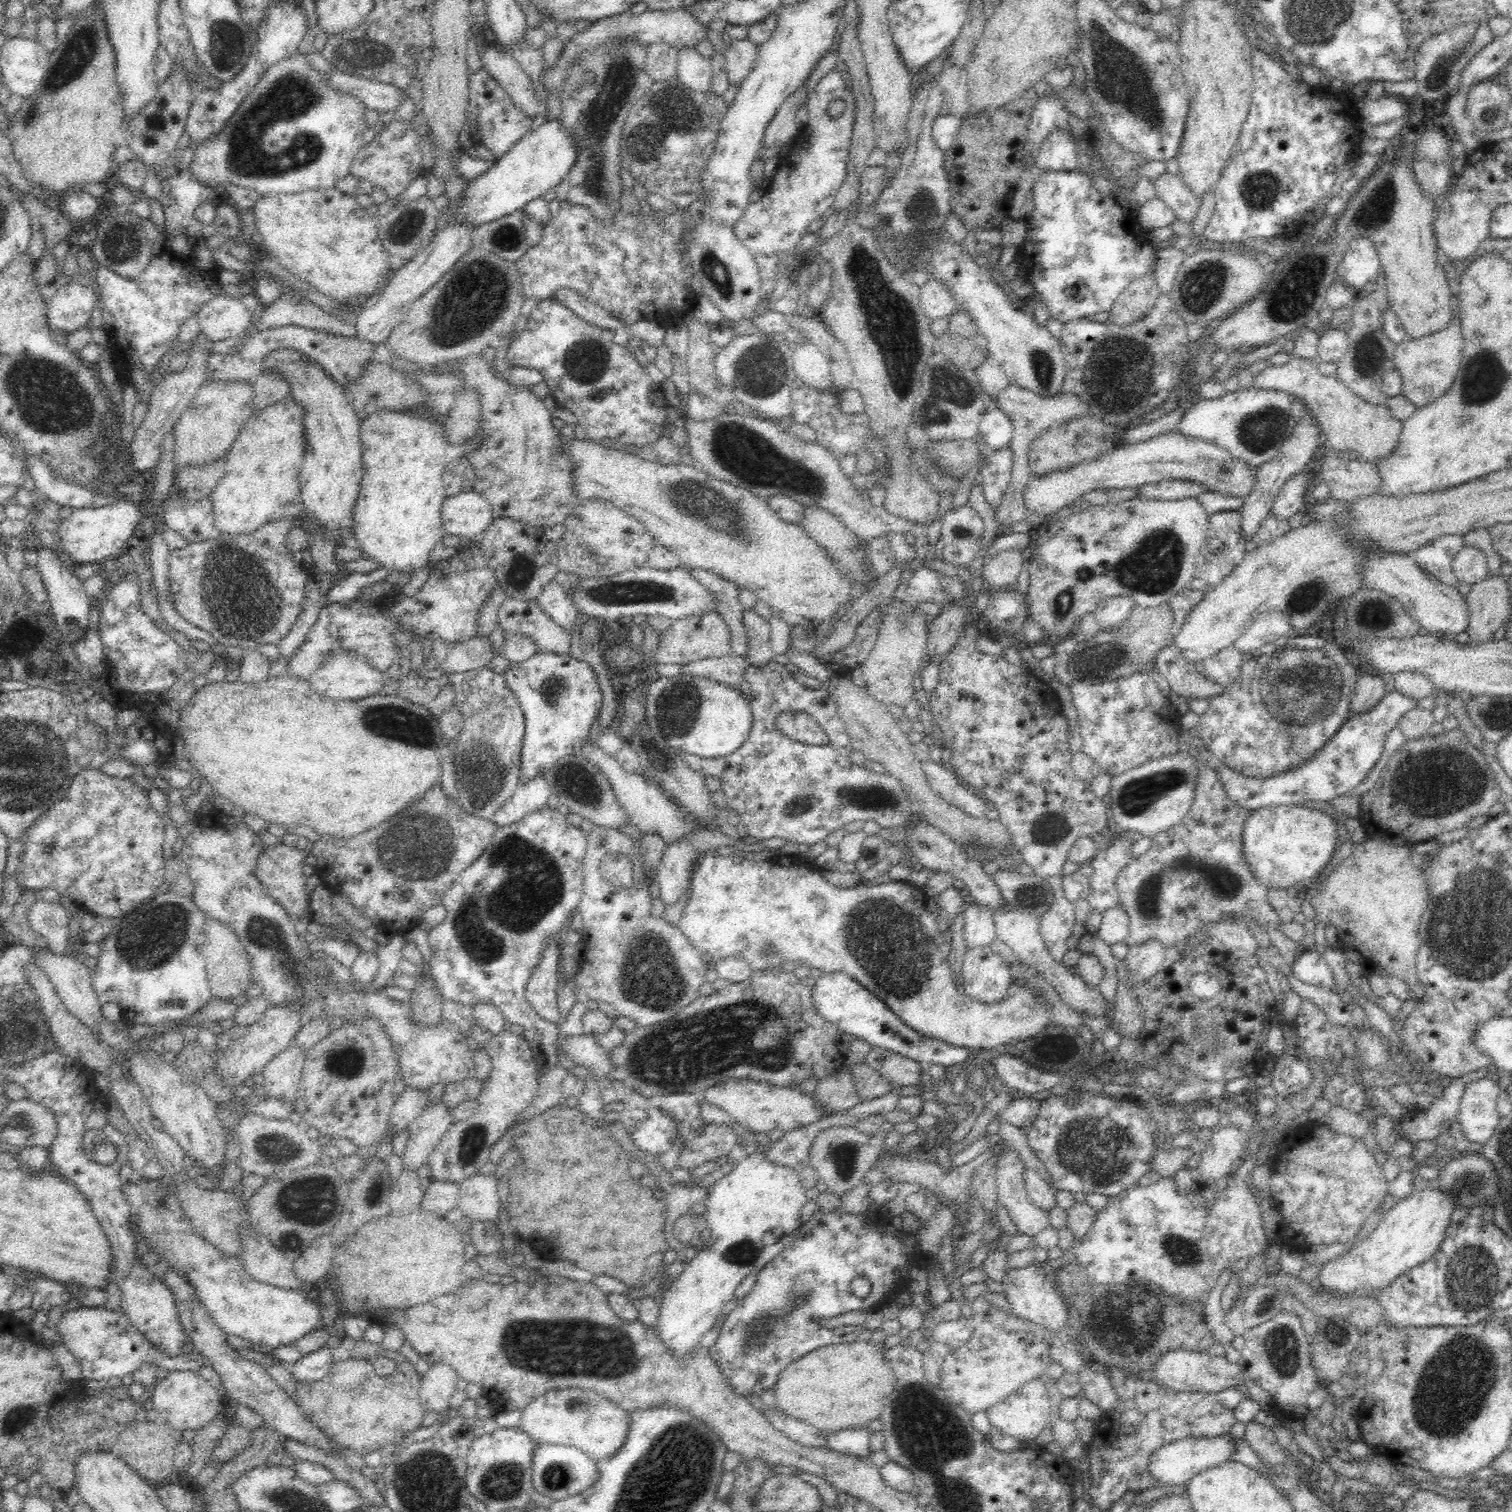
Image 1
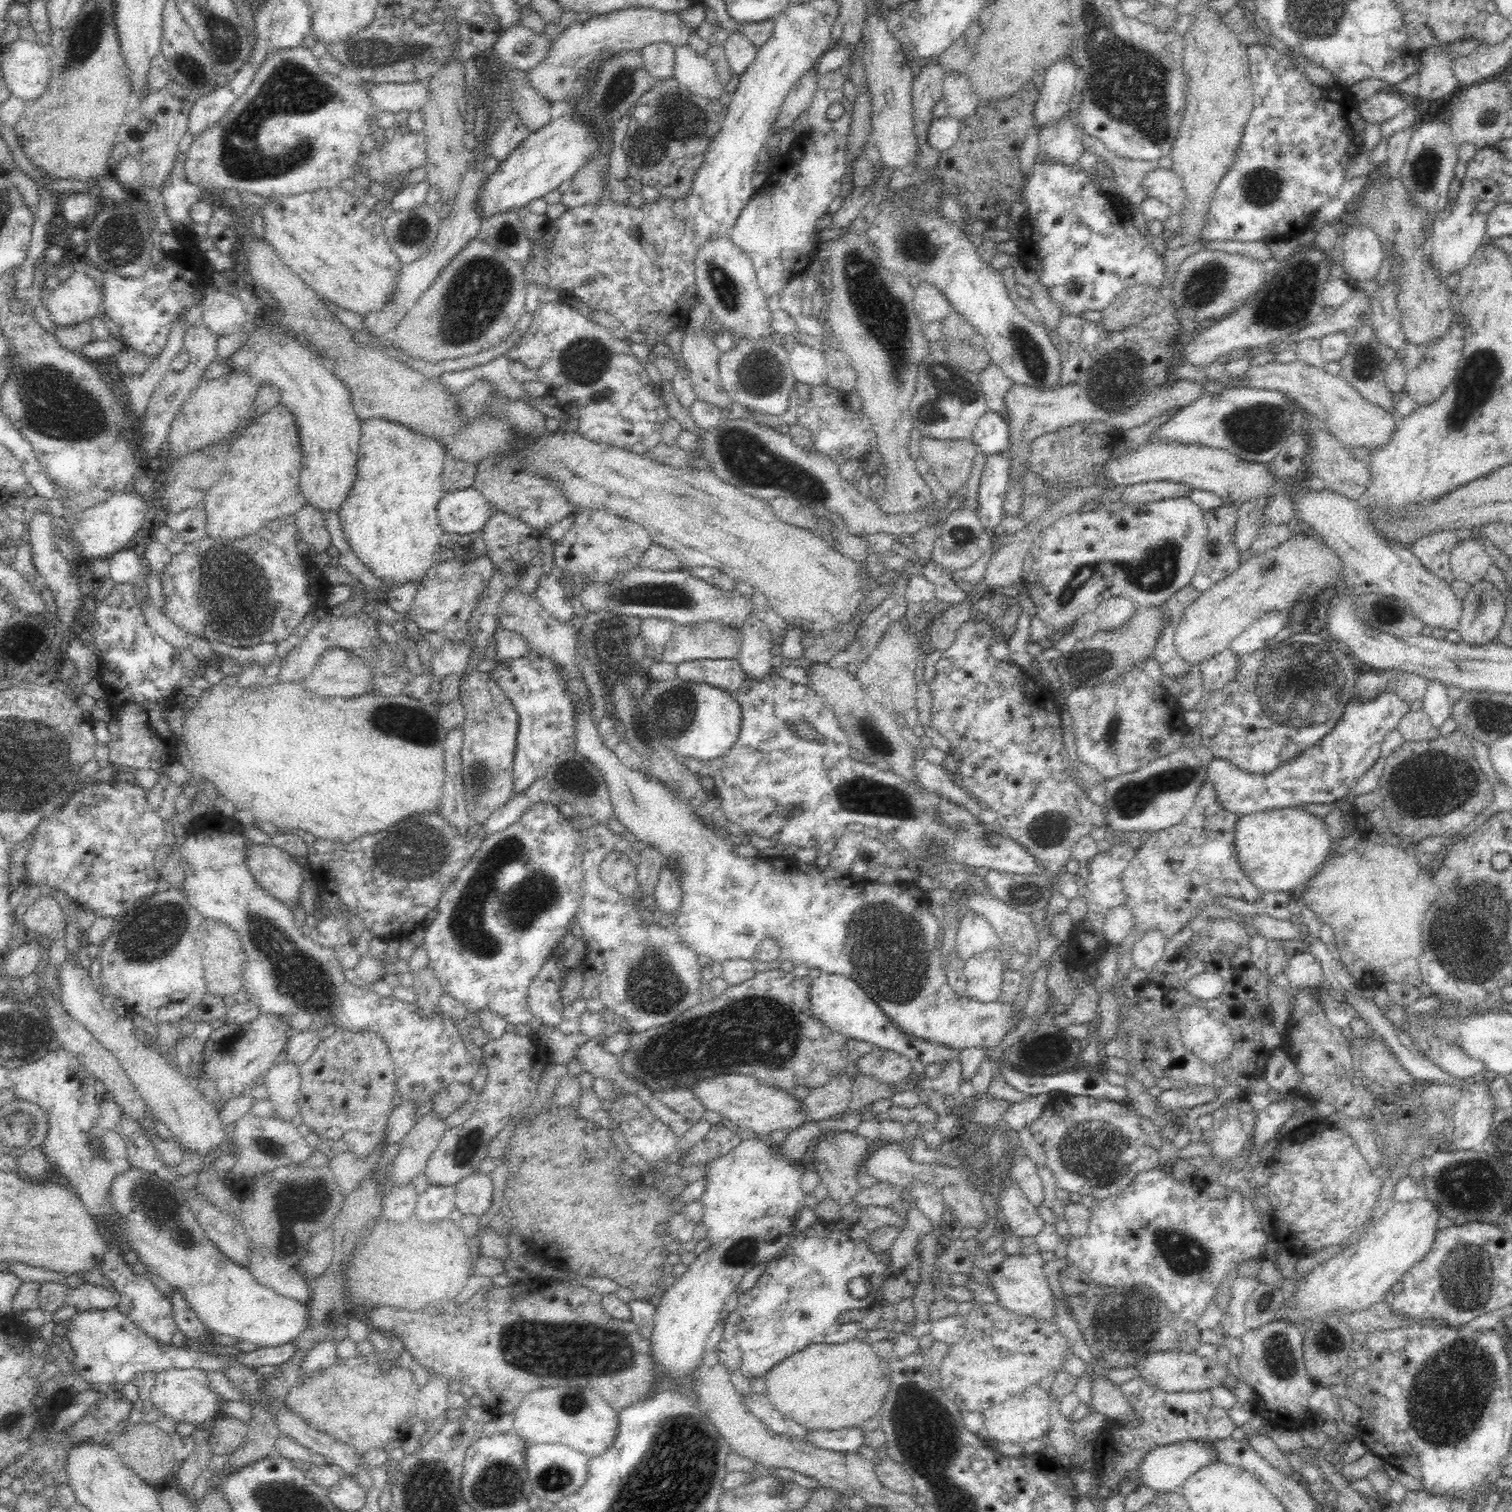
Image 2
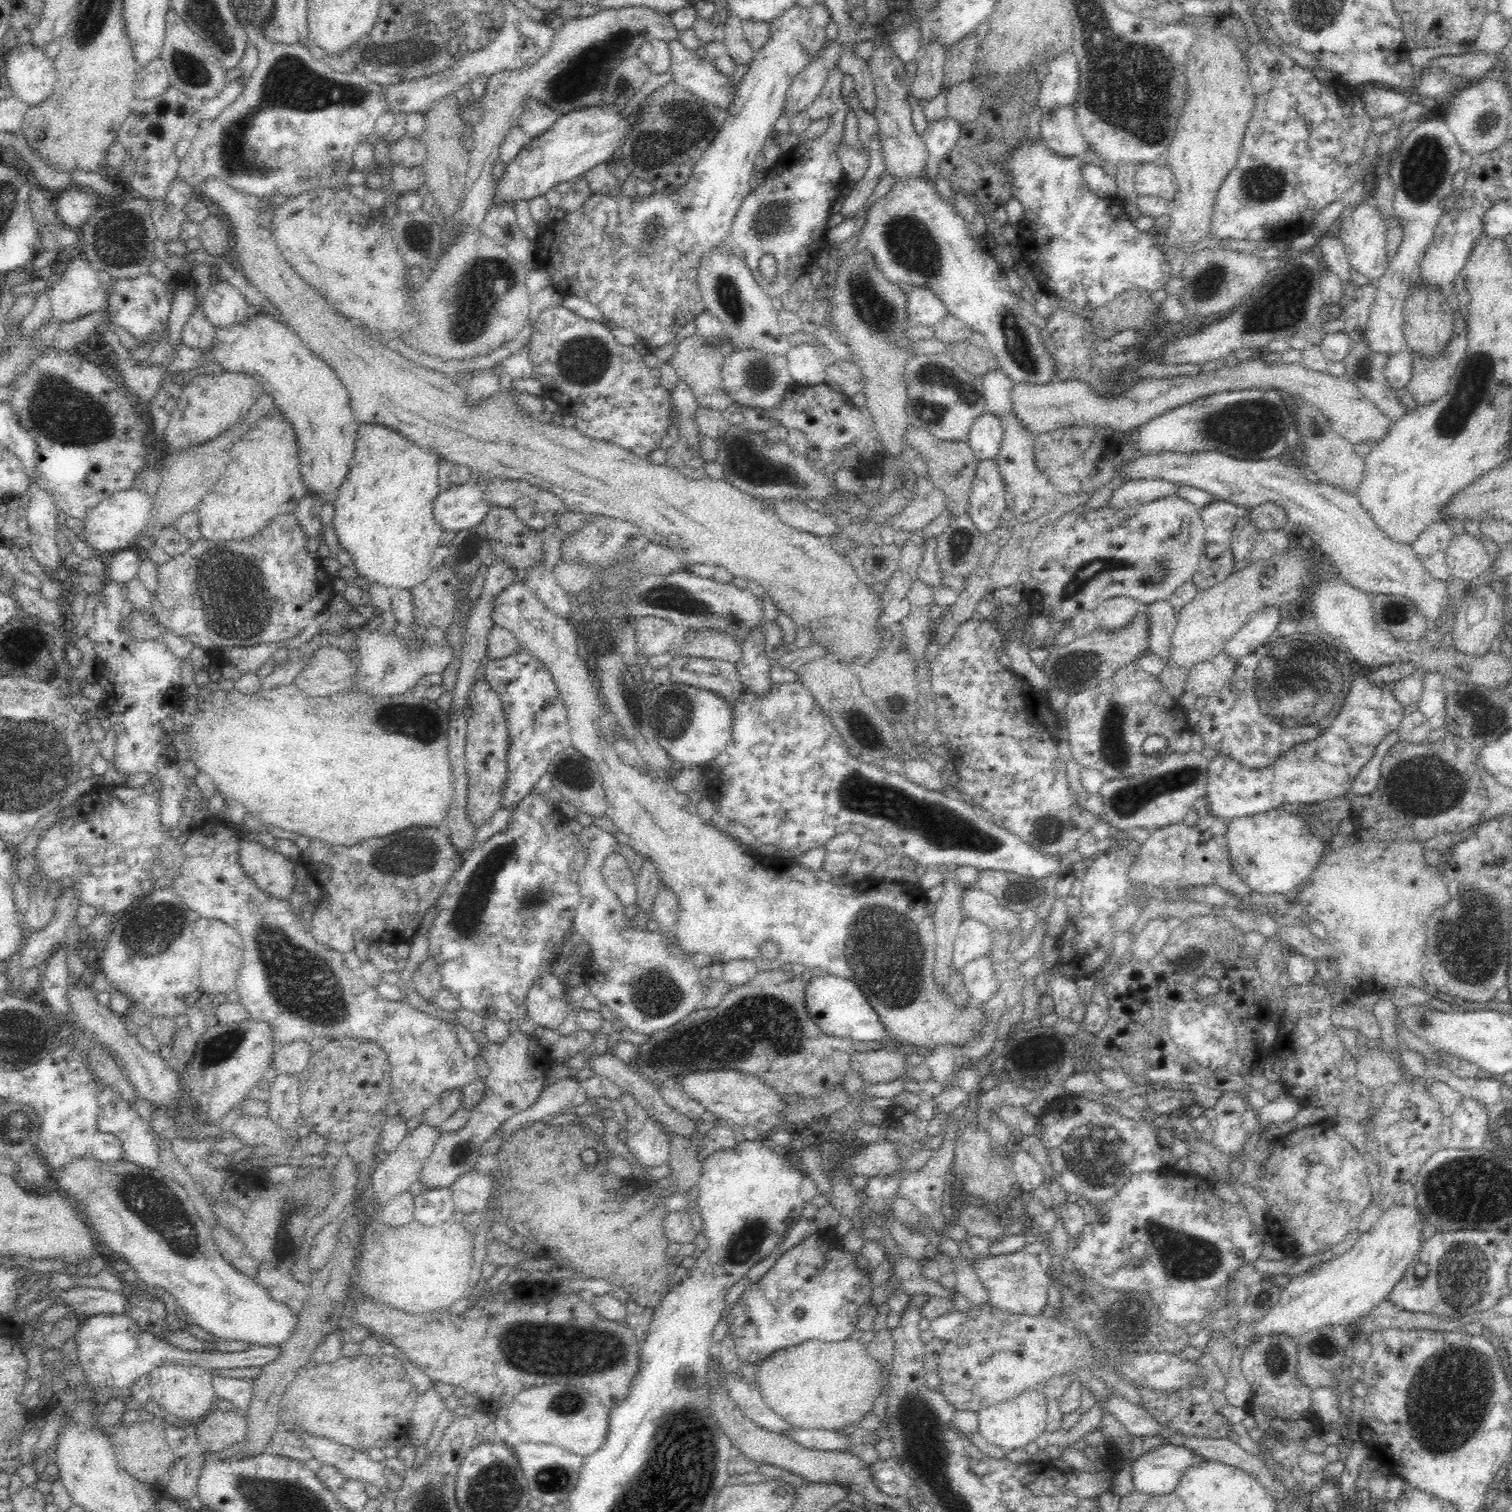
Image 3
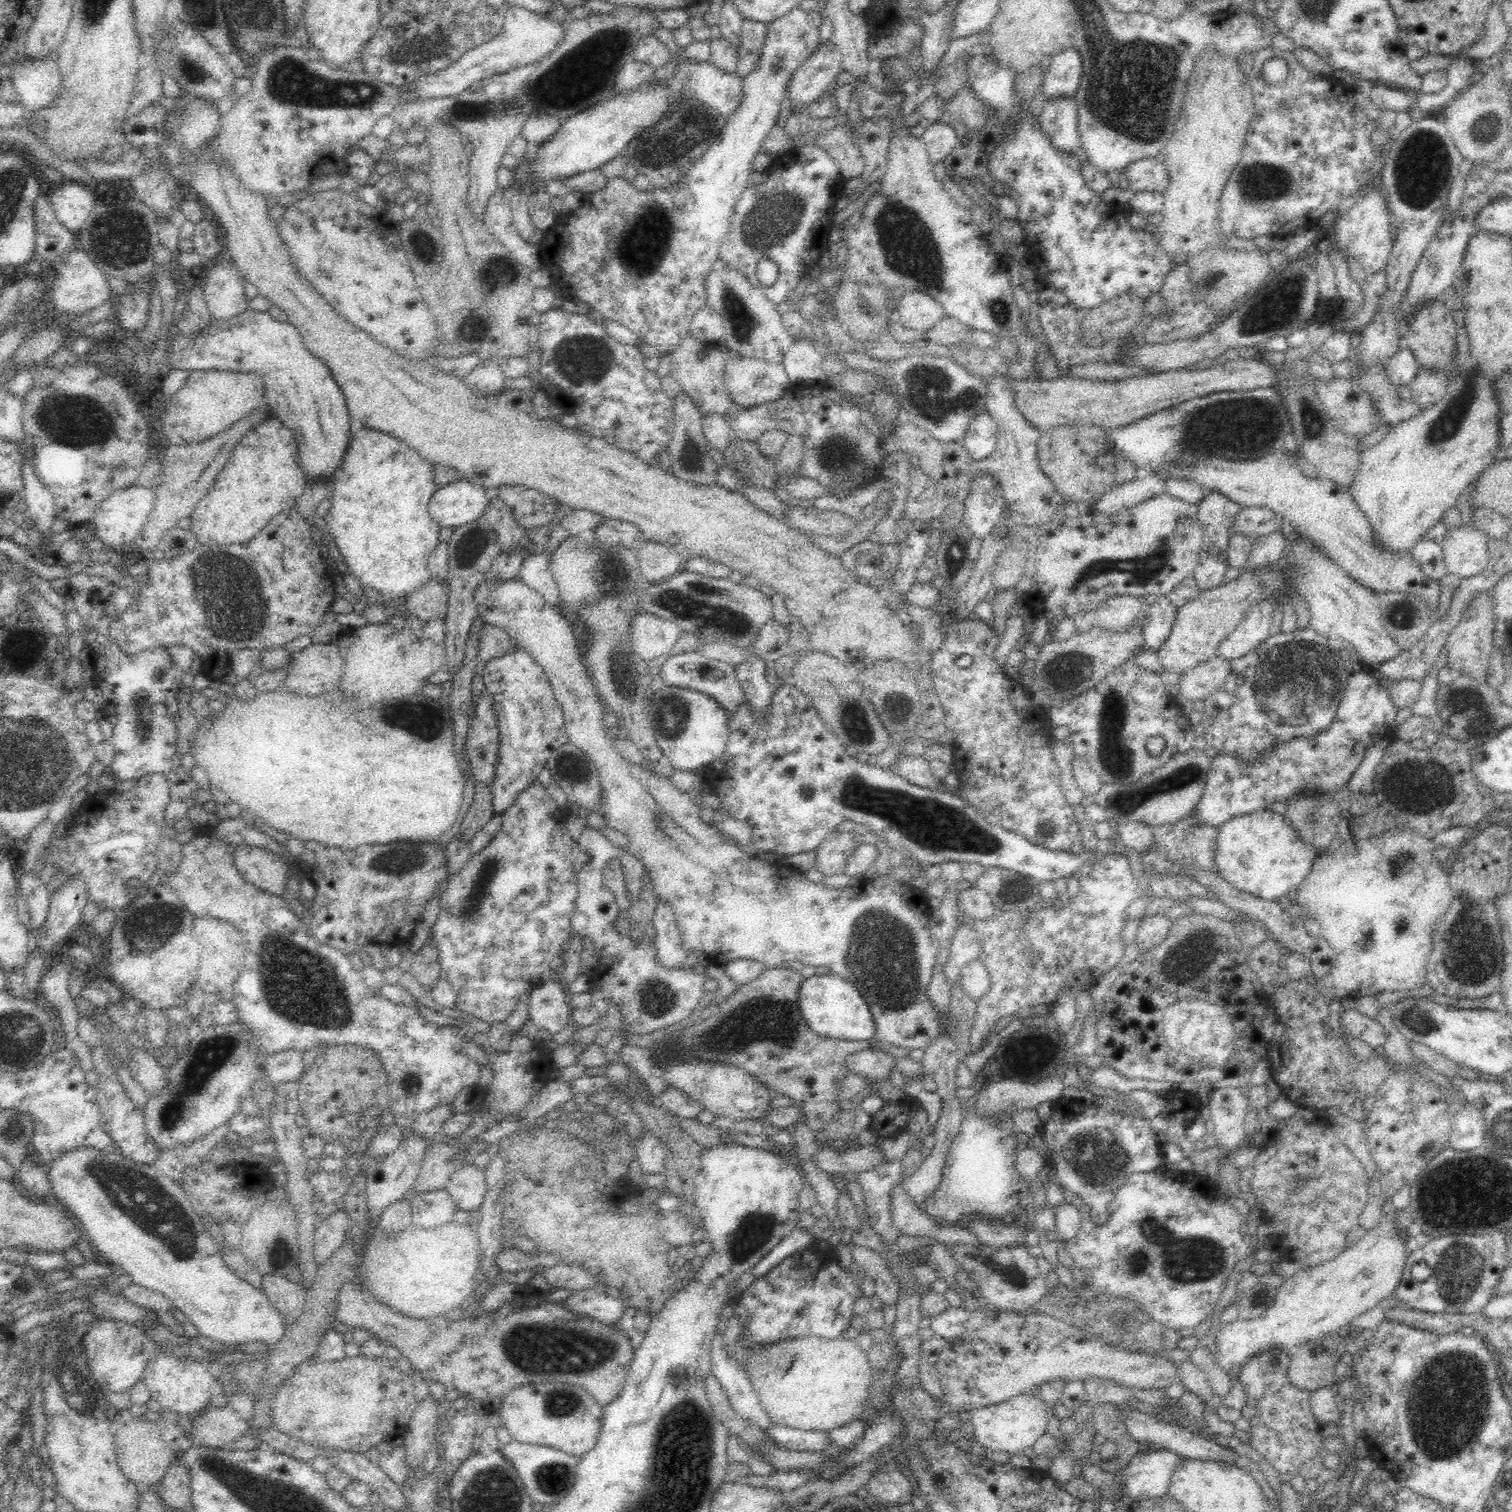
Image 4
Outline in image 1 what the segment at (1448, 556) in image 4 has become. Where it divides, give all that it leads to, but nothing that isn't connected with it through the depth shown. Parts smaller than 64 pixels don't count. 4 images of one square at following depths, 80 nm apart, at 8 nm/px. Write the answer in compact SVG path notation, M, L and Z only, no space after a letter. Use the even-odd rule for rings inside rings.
M1464 545L1451 562L1452 571L1460 582L1475 585L1488 575L1487 556L1479 548Z

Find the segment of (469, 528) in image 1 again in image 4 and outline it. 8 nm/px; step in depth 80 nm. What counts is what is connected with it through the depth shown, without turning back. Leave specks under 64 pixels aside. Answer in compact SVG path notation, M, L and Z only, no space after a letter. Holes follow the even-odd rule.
M466 479L449 482L437 488L428 502L432 520L441 527L456 529L464 523L482 517L488 506L490 492Z

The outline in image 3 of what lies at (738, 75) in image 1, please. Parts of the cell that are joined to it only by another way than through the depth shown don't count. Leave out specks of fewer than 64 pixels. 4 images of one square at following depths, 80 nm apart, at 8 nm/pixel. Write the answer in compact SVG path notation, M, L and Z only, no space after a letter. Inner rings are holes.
M728 11L721 24L724 30L723 42L730 57L734 59L736 65L750 63L753 60L754 52L749 42L743 37L742 20Z

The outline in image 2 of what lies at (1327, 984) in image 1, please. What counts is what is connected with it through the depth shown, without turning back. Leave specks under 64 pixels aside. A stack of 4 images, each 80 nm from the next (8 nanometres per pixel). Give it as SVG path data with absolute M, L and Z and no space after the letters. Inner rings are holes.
M1299 951L1296 956L1287 960L1282 974L1287 975L1289 982L1294 987L1308 987L1319 984L1324 980L1321 976L1320 965L1315 957L1304 951Z

